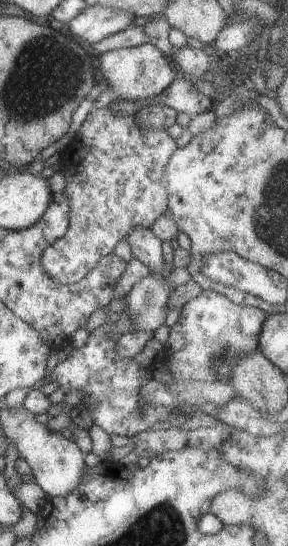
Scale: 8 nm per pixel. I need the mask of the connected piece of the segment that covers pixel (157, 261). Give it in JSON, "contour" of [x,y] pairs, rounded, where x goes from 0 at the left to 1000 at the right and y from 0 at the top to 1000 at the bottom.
{"contour":[[[462,419],[434,440],[455,452],[458,471],[476,473],[524,493],[538,507],[573,511],[594,496],[566,473],[566,445],[521,419]]]}

